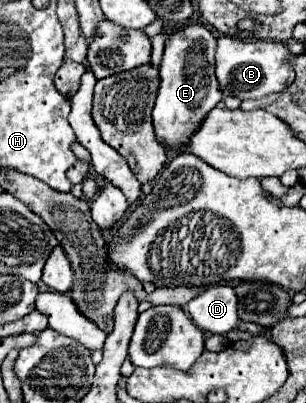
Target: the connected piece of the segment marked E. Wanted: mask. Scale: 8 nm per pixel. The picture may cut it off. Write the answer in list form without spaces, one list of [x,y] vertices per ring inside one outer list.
[[[186,25],[168,37],[160,63],[160,89],[152,113],[154,131],[160,143],[180,151],[206,113],[222,101],[222,91],[214,75],[214,55],[216,37],[204,25]]]

